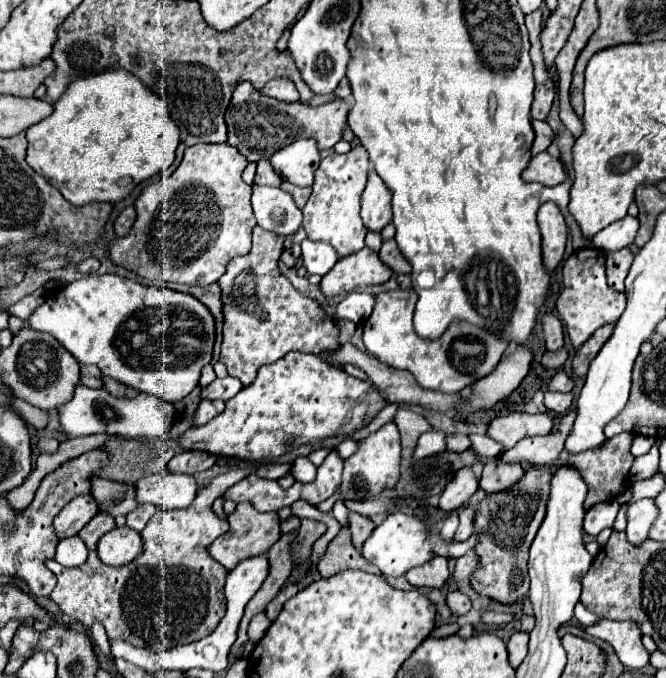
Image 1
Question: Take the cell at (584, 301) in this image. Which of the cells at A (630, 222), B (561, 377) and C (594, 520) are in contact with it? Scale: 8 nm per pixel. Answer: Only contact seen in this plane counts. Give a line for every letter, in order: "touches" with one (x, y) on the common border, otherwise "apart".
A: touches (597, 248)
B: apart
C: apart

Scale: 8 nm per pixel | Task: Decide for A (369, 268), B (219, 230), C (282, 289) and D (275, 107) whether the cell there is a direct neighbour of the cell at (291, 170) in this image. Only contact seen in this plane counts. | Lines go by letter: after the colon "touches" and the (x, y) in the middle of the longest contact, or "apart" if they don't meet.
A: apart
B: apart
C: apart
D: touches (294, 141)

